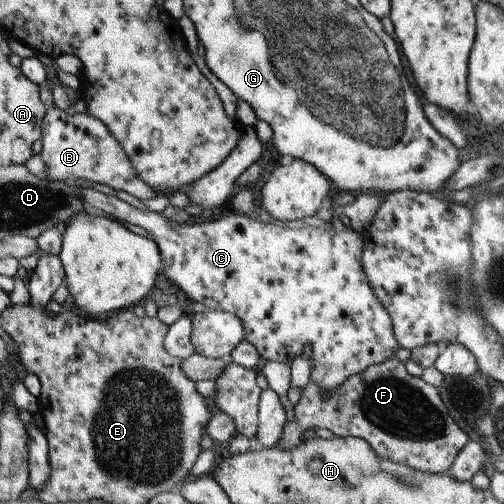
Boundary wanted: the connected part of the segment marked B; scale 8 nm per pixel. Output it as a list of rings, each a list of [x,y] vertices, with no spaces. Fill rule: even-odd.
[[[53,106],[44,120],[41,142],[40,156],[47,167],[44,174],[50,180],[73,183],[81,178],[92,184],[94,182],[94,184],[112,186],[114,190],[128,192],[140,200],[153,199],[160,195],[138,176],[133,162],[125,153],[122,145],[114,138],[104,122],[92,114],[83,111],[68,114]]]

